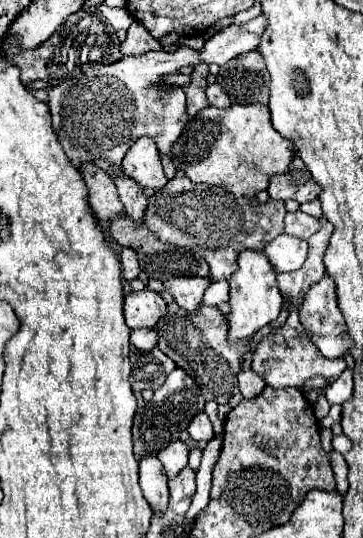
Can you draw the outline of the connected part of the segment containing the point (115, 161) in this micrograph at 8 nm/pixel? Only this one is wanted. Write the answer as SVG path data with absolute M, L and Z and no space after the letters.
M259 16L245 24L223 28L215 32L203 50L181 46L175 52L145 52L141 56L123 56L119 62L99 66L83 72L79 78L65 80L59 86L49 88L49 110L53 116L53 130L75 168L81 164L105 160L109 162L109 176L123 176L121 160L129 150L129 144L141 136L155 140L161 150L161 163L168 180L174 178L176 168L171 158L171 146L181 136L189 116L185 106L185 92L181 86L165 82L165 76L177 74L183 66L197 66L203 62L217 62L223 66L231 58L251 52L259 46L259 38L265 30L265 18Z

